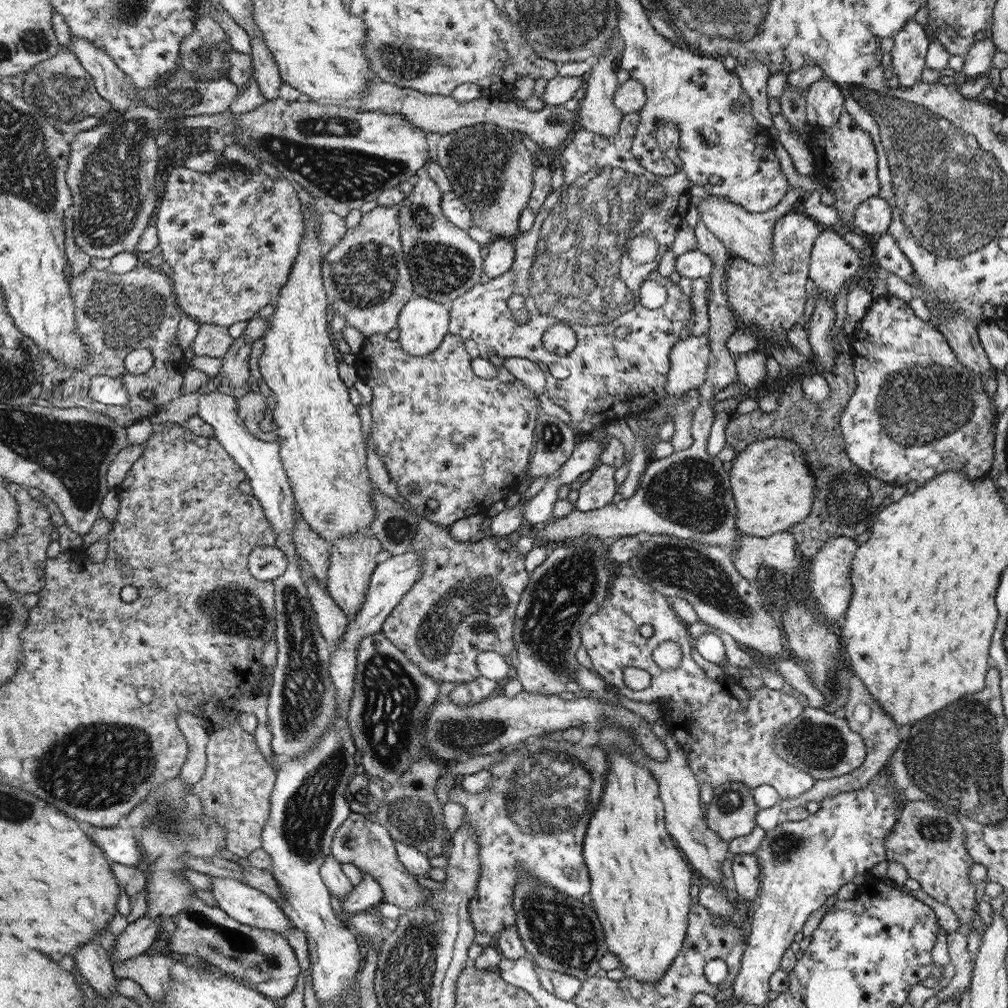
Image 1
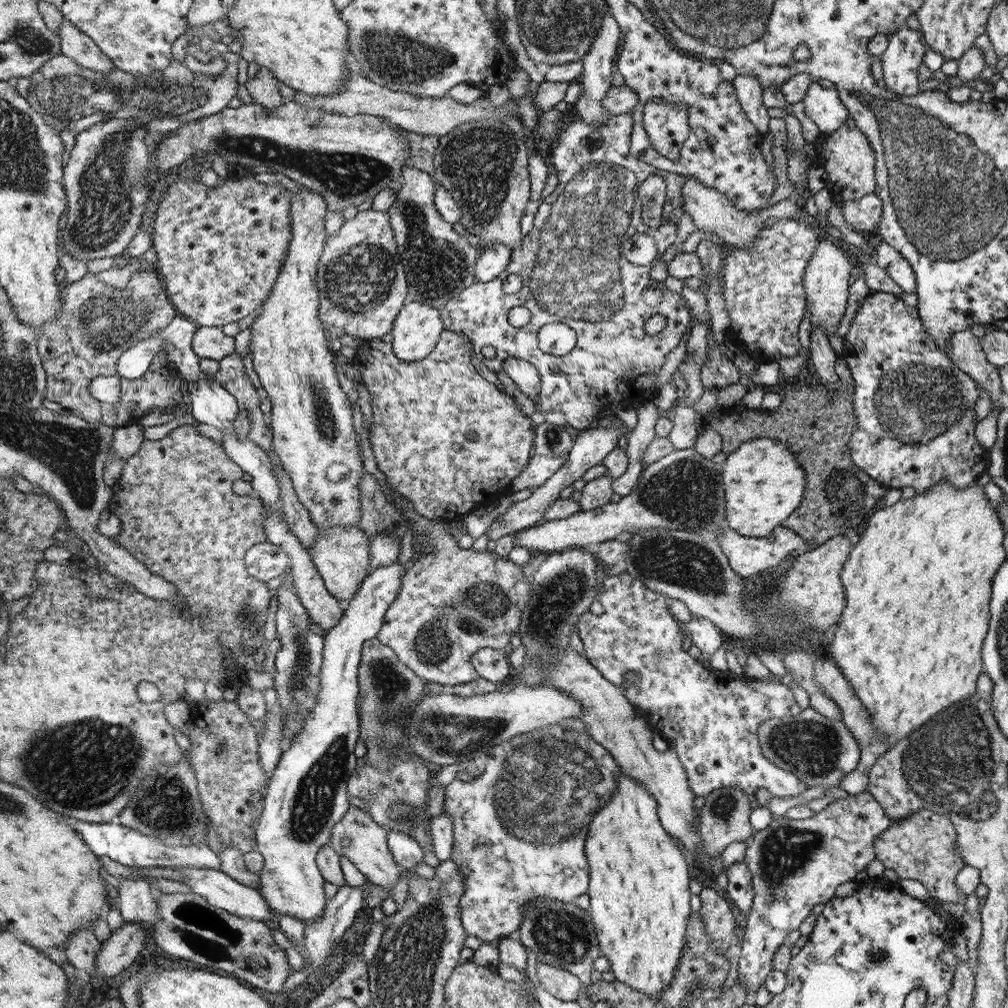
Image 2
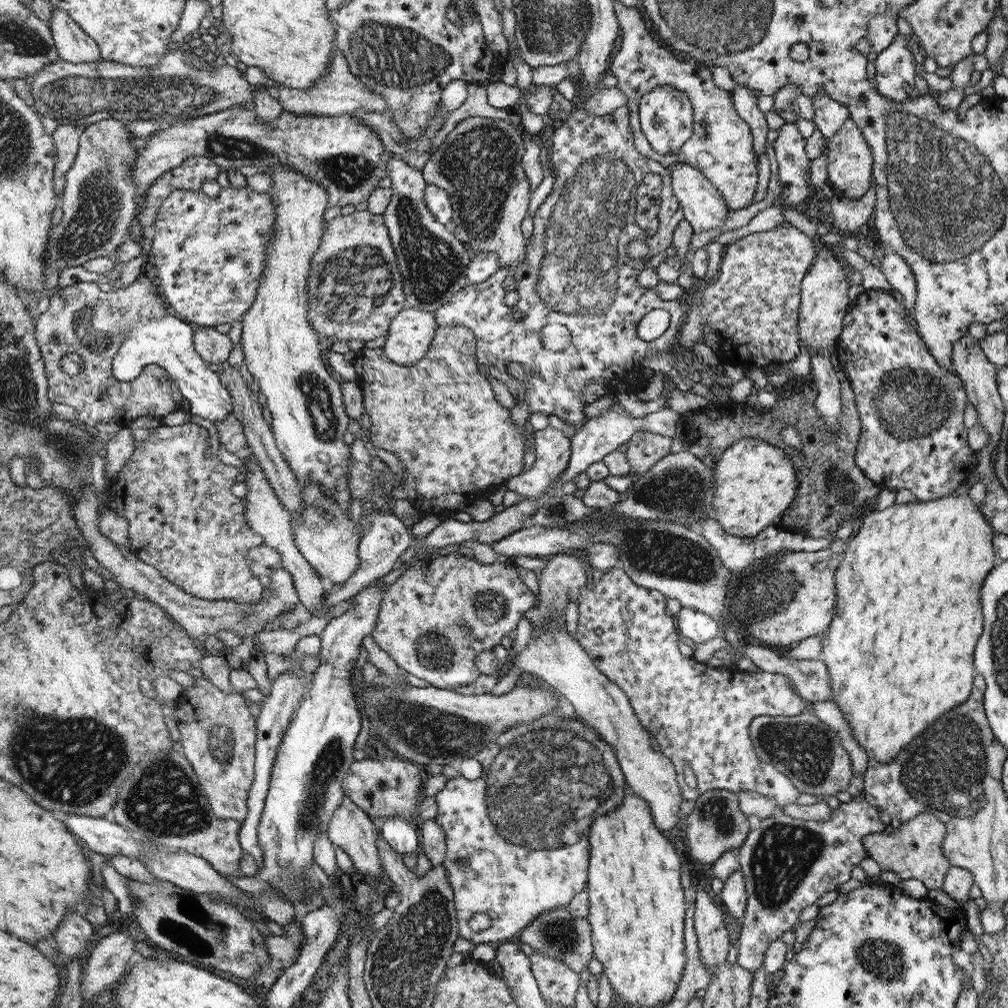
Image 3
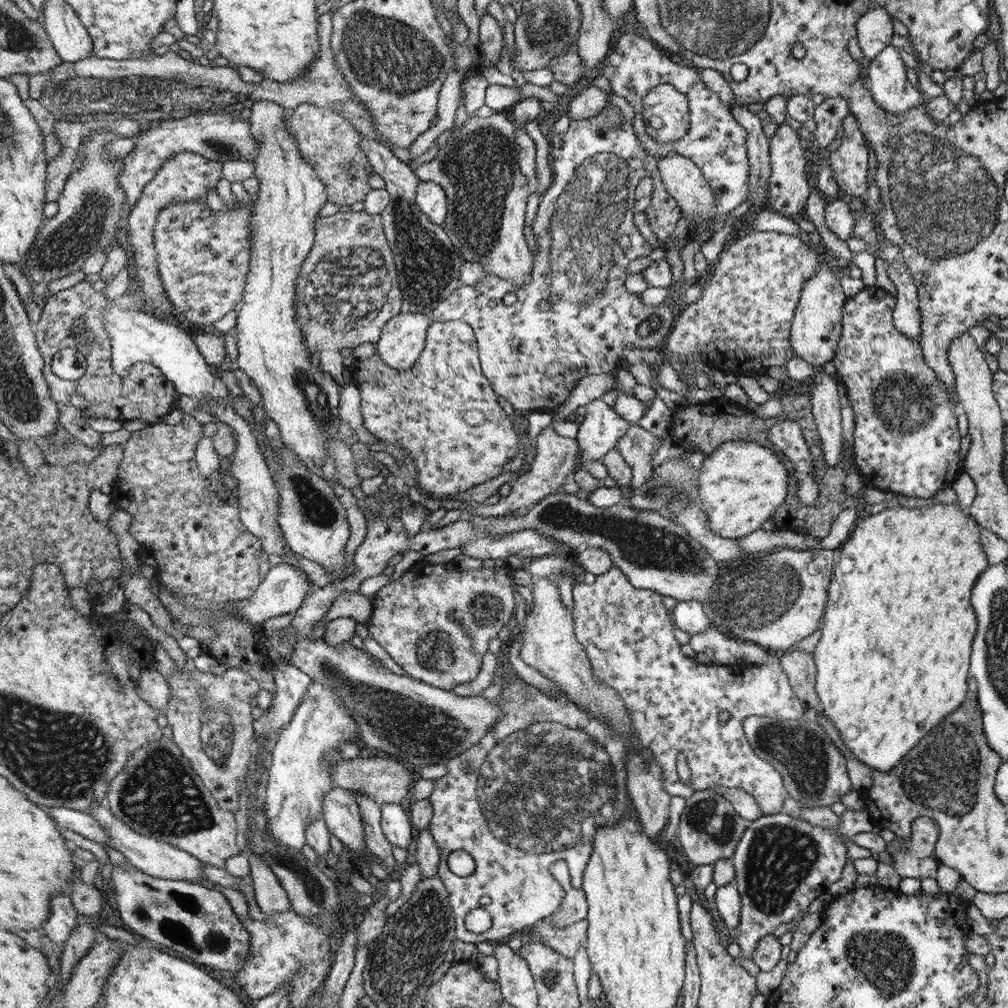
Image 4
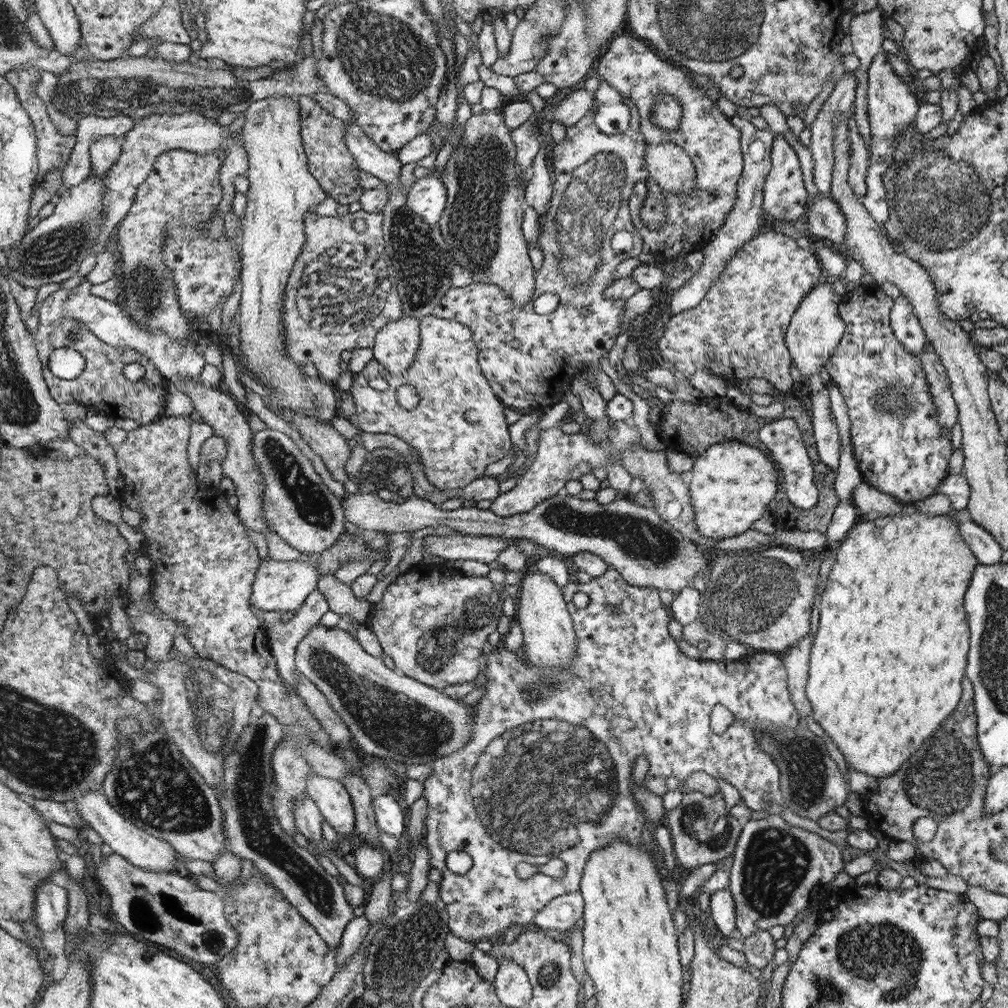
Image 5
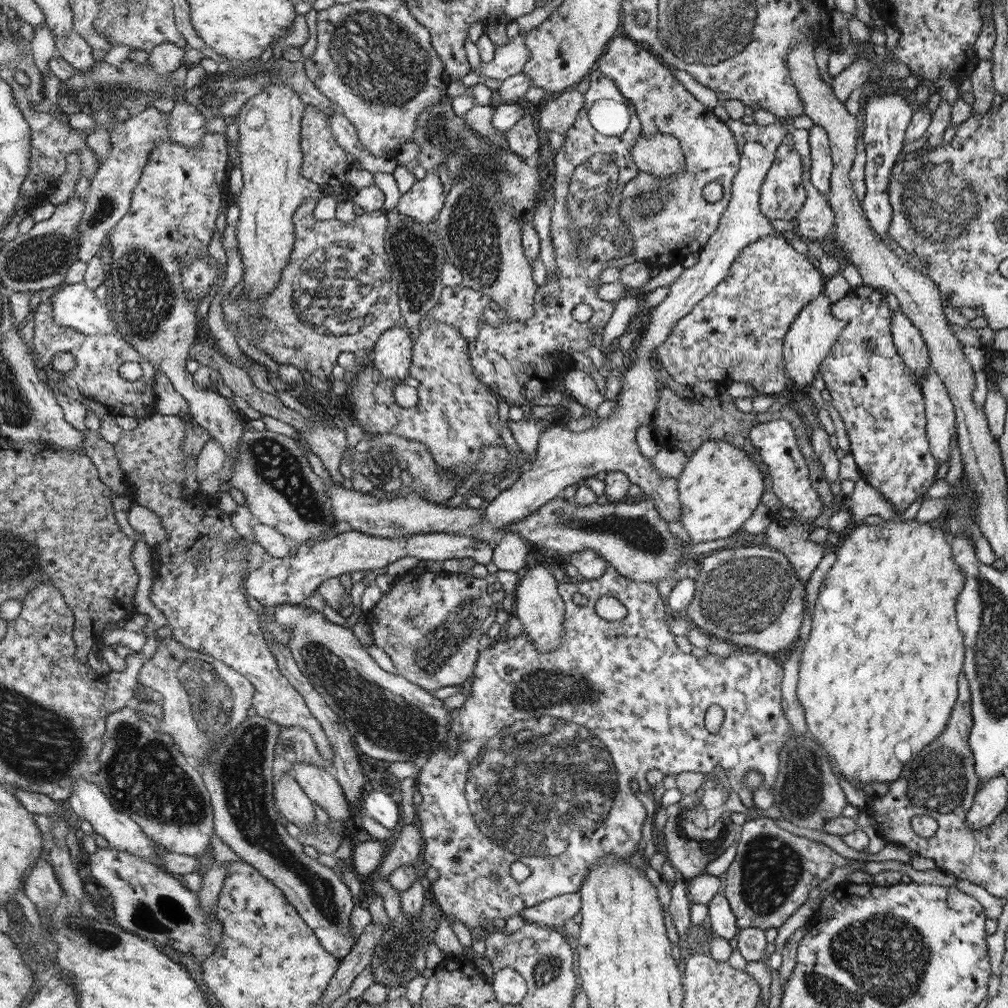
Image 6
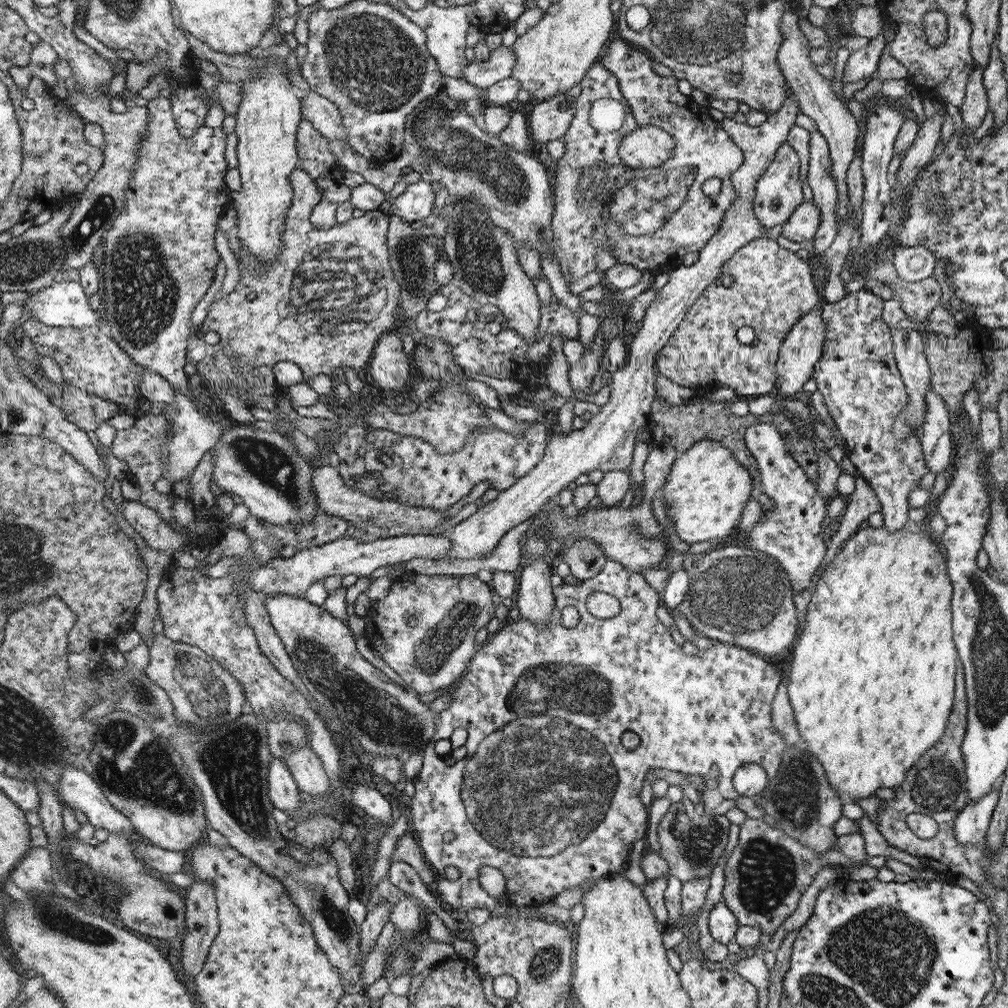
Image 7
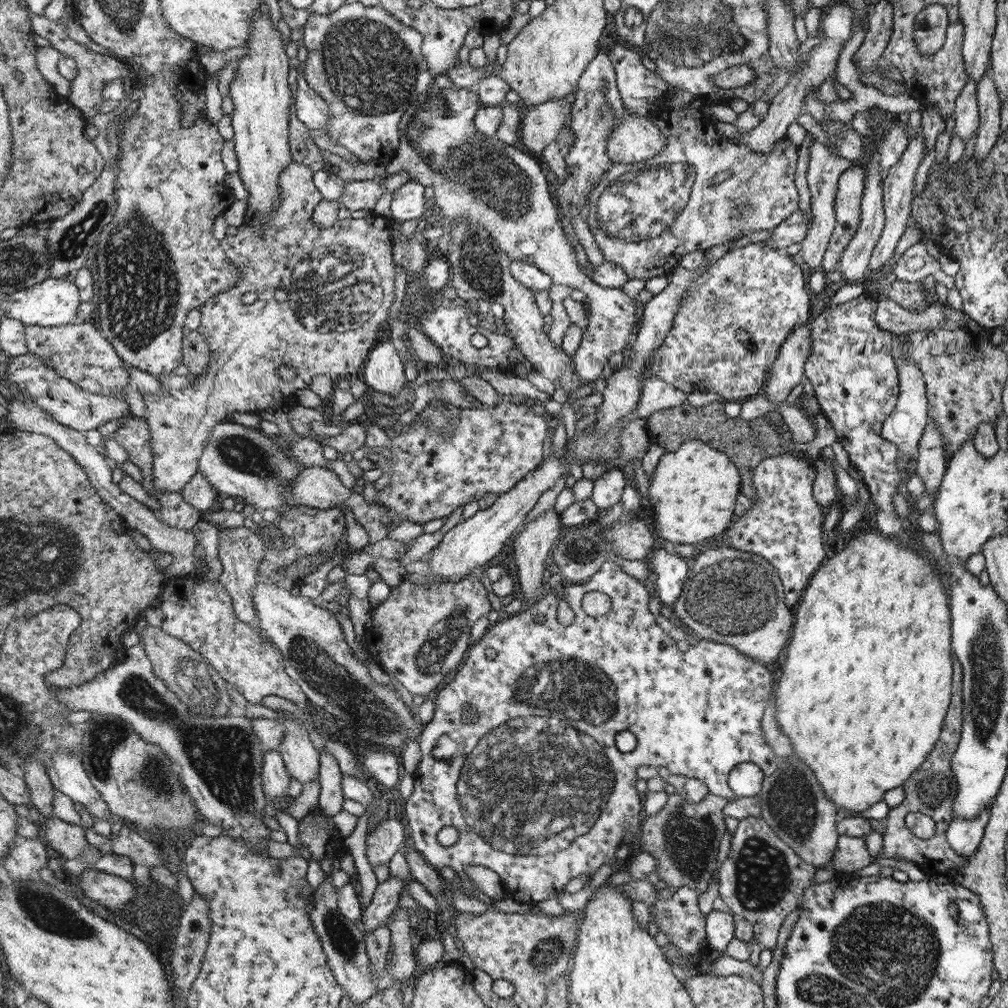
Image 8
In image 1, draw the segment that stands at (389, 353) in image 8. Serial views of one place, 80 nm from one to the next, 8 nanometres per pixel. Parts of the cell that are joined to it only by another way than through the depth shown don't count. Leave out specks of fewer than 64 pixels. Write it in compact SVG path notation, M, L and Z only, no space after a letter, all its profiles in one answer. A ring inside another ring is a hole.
M412 296L399 315L399 341L412 356L437 350L450 333L451 310L448 304L430 297Z

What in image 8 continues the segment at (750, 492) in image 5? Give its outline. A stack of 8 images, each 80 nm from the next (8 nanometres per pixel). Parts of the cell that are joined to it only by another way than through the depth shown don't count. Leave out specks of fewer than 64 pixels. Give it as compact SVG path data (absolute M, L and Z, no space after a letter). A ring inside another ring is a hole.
M687 441L674 452L666 452L659 460L650 483L648 500L652 511L646 514L653 526L653 531L662 543L672 544L672 546L677 543L696 545L706 538L714 538L726 532L732 524L732 518L735 518L732 512L740 492L738 468L728 460L725 452L703 441Z

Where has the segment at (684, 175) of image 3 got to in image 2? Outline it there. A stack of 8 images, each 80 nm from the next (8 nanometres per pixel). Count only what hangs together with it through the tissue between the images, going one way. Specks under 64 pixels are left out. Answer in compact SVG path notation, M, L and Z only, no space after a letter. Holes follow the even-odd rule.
M684 176L684 178L685 183L681 190L684 201L683 209L690 214L696 228L713 235L716 234L718 238L722 238L725 244L730 244L735 248L741 248L741 246L753 248L753 243L761 234L761 230L765 226L769 226L769 223L778 219L796 219L803 213L796 205L794 196L780 200L774 205L764 206L756 211L743 211L725 193L718 192L716 188L710 188L709 185L702 184L696 176Z

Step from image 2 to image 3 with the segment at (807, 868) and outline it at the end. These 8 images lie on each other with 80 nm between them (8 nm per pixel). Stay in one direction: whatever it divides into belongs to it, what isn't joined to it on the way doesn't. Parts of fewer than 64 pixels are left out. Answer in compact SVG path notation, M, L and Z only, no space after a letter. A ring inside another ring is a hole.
M864 794L853 797L850 802L840 803L840 806L838 806L837 809L832 809L832 816L830 816L828 820L803 821L802 819L798 820L790 818L790 816L784 814L784 812L774 814L772 817L768 817L766 819L761 819L760 824L758 824L758 828L749 832L749 836L747 836L745 844L737 850L738 866L739 869L742 870L742 874L744 874L744 884L746 884L746 894L749 896L749 900L746 900L746 913L741 920L742 931L740 932L740 937L734 947L737 951L736 963L742 968L746 968L748 972L752 972L752 975L754 975L754 972L757 970L760 970L760 968L763 968L763 964L765 964L766 959L766 952L769 950L769 943L778 940L778 938L786 932L786 928L788 928L788 930L792 929L792 926L798 922L800 912L802 912L806 906L817 903L824 894L836 891L840 885L848 882L851 879L852 869L854 869L854 867L858 867L858 864L862 863L862 861L867 858L864 844L862 844L862 839L869 834L876 832L881 833L884 830L887 829L880 818L878 809L865 801Z

